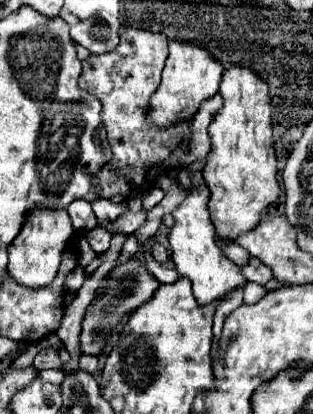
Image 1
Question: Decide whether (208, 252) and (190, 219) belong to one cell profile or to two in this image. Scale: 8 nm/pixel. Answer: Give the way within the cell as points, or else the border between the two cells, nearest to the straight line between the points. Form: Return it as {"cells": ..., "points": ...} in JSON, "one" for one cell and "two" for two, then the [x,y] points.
{"cells":"one","points":[[211,249]]}

